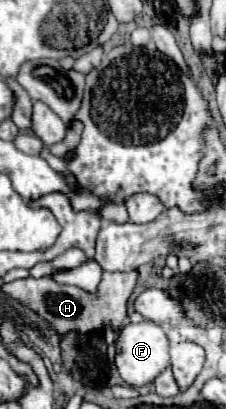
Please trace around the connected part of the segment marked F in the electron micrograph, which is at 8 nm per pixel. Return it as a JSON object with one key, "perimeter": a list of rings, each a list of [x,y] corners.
{"perimeter":[[[153,321],[127,323],[123,327],[123,331],[119,333],[119,337],[117,337],[115,349],[117,349],[117,355],[115,355],[117,369],[123,377],[123,381],[133,385],[133,387],[141,387],[141,385],[147,385],[147,383],[155,381],[155,377],[169,367],[169,341],[167,341],[167,335]]]}

